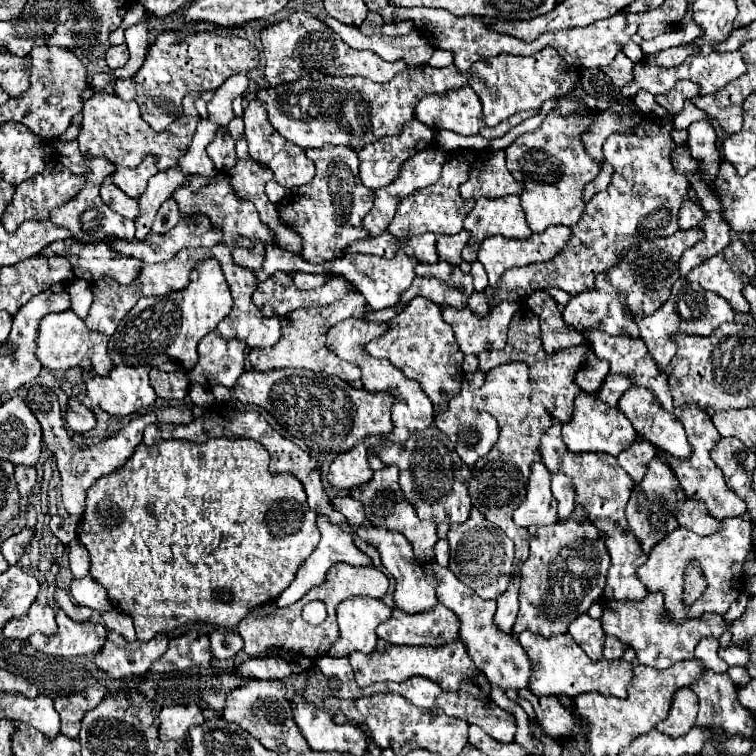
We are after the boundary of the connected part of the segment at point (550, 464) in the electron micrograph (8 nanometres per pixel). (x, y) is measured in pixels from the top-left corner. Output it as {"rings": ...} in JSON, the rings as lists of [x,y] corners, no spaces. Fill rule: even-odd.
{"rings":[[[552,419],[550,431],[542,435],[540,439],[540,455],[542,463],[548,467],[550,473],[564,473],[572,477],[574,489],[576,489],[576,505],[580,505],[586,511],[586,517],[592,525],[596,525],[600,531],[606,533],[606,547],[610,551],[612,563],[608,567],[606,575],[606,587],[604,597],[612,597],[618,601],[632,601],[632,599],[644,599],[648,595],[642,581],[636,577],[636,569],[646,563],[646,553],[640,549],[636,537],[630,533],[624,509],[628,503],[628,497],[634,489],[632,479],[626,475],[626,471],[618,465],[616,457],[606,453],[570,453],[562,441],[560,435],[562,423],[558,419]]]}

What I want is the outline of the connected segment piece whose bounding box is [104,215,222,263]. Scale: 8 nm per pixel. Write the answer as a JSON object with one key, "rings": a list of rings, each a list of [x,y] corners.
{"rings":[[[192,215],[192,217],[182,217],[182,221],[164,235],[158,235],[158,233],[150,231],[150,235],[146,235],[144,241],[138,241],[138,239],[132,239],[132,241],[104,239],[104,241],[110,243],[110,247],[114,247],[114,251],[118,251],[120,255],[134,257],[134,259],[140,259],[140,261],[146,261],[146,263],[158,263],[158,261],[170,261],[180,249],[186,249],[186,247],[214,247],[214,245],[220,245],[222,243],[222,229],[214,227],[206,215]]]}

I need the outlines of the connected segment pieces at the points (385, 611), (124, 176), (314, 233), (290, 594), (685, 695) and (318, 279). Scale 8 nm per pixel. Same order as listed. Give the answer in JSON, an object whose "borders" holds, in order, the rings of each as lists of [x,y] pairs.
{"borders":[[[[350,597],[338,605],[340,637],[328,649],[330,657],[348,657],[352,651],[370,653],[376,647],[376,627],[390,619],[392,609],[380,599],[372,597]]],[[[146,157],[136,169],[126,169],[126,167],[118,167],[112,175],[116,187],[120,191],[124,191],[128,197],[140,197],[146,191],[146,183],[152,175],[158,173],[156,167],[156,159],[154,157]]],[[[326,145],[322,149],[308,149],[306,155],[314,159],[316,165],[314,179],[298,189],[296,187],[288,189],[284,199],[276,203],[276,209],[280,219],[302,237],[300,257],[306,259],[308,263],[320,265],[342,257],[342,253],[354,241],[370,237],[370,233],[362,227],[362,217],[372,209],[374,193],[362,185],[358,177],[360,159],[350,147]]],[[[318,515],[316,527],[318,527],[318,531],[320,531],[320,543],[318,543],[318,547],[314,549],[314,553],[312,553],[312,555],[302,563],[302,567],[296,571],[296,577],[294,577],[294,581],[290,583],[290,587],[276,599],[276,605],[278,605],[278,607],[288,607],[288,605],[296,603],[296,601],[298,601],[302,595],[306,595],[314,585],[320,585],[320,583],[324,581],[326,571],[328,571],[334,563],[370,565],[370,559],[368,559],[360,549],[356,549],[356,545],[352,543],[352,537],[350,537],[346,531],[342,531],[338,525],[332,525],[326,515]]],[[[682,687],[674,691],[670,715],[662,723],[658,723],[656,729],[668,737],[682,737],[692,729],[696,713],[698,713],[698,697],[688,687]]],[[[292,271],[288,273],[292,279],[294,279],[294,285],[298,289],[316,289],[316,287],[322,287],[322,283],[326,283],[328,275],[326,273],[320,273],[320,275],[310,275],[310,273],[302,273],[302,271]]]]}

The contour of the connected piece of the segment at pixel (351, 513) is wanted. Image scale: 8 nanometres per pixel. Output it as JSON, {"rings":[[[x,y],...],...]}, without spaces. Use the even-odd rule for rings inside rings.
{"rings":[[[350,495],[336,497],[332,501],[332,505],[334,505],[336,511],[340,511],[348,519],[350,525],[354,525],[354,527],[368,527],[370,525],[368,519],[366,519],[366,515],[364,515],[362,503],[358,503],[354,497],[350,497]]]}

